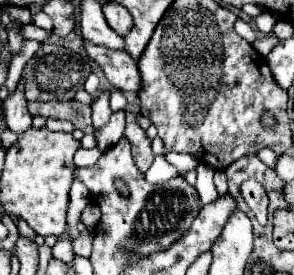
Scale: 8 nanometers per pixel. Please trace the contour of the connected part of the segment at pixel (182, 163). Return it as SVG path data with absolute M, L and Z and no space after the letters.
M167 153L165 159L181 173L185 175L187 171L193 171L197 167L197 159L193 155L187 155L187 153Z

